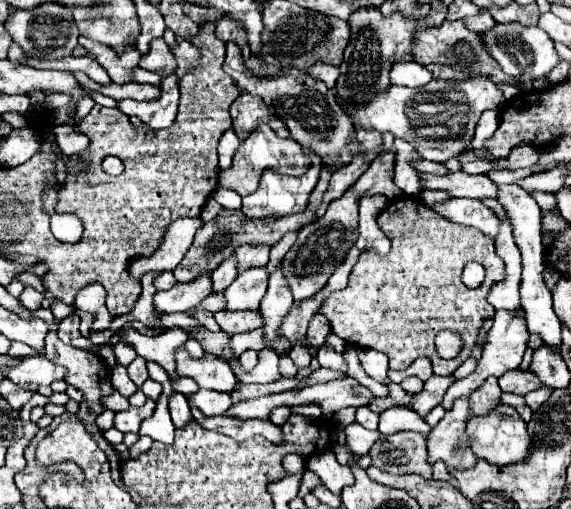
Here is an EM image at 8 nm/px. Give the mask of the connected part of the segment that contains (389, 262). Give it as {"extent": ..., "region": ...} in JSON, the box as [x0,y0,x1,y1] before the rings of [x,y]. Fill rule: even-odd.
{"extent":[319,197,505,375],"region":[[[399,197],[399,199],[391,201],[385,207],[385,211],[377,217],[377,225],[391,241],[391,251],[387,255],[379,255],[377,251],[363,251],[357,265],[353,267],[353,271],[349,275],[347,287],[331,293],[323,301],[319,313],[329,319],[333,333],[337,337],[341,337],[343,341],[349,341],[349,345],[363,347],[363,349],[377,349],[377,351],[385,353],[389,357],[389,369],[403,371],[417,357],[425,355],[433,363],[433,373],[453,375],[455,369],[471,355],[471,349],[475,345],[477,331],[479,331],[483,319],[493,317],[493,307],[487,301],[491,287],[505,279],[505,265],[503,265],[501,257],[495,253],[493,239],[483,235],[475,227],[455,225],[453,221],[439,217],[433,209],[429,209],[425,203],[421,203],[419,199],[413,199],[413,197]],[[469,261],[481,263],[487,271],[487,277],[479,289],[467,289],[461,283],[461,271]],[[443,329],[451,329],[451,331],[459,333],[465,341],[461,353],[451,361],[441,359],[433,345],[437,331],[443,331]]]}

